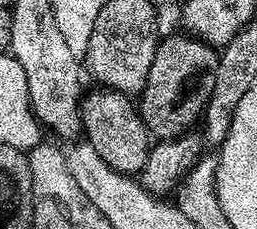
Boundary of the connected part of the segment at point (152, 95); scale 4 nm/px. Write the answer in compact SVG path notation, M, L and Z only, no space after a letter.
M181 34L159 39L148 82L142 87L136 107L151 137L172 140L184 135L203 119L206 104L214 95L219 53L215 45L206 44L196 36Z

